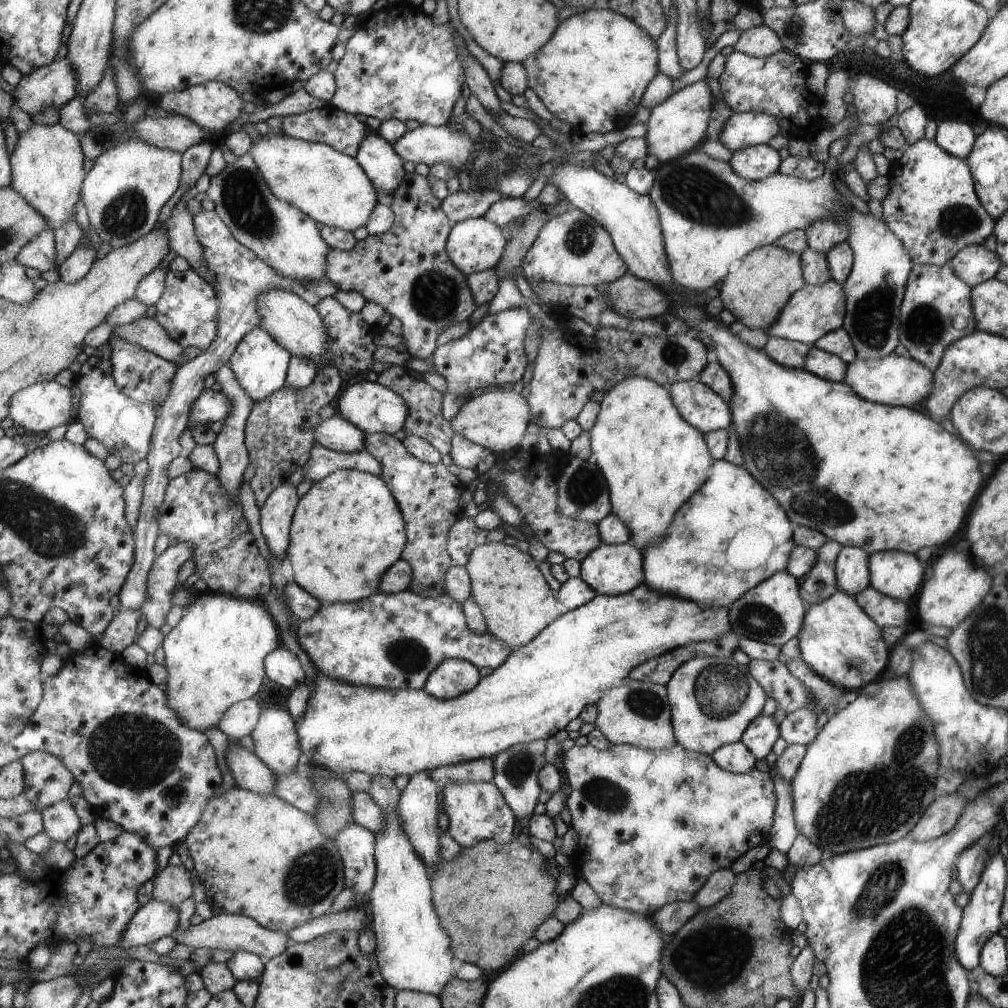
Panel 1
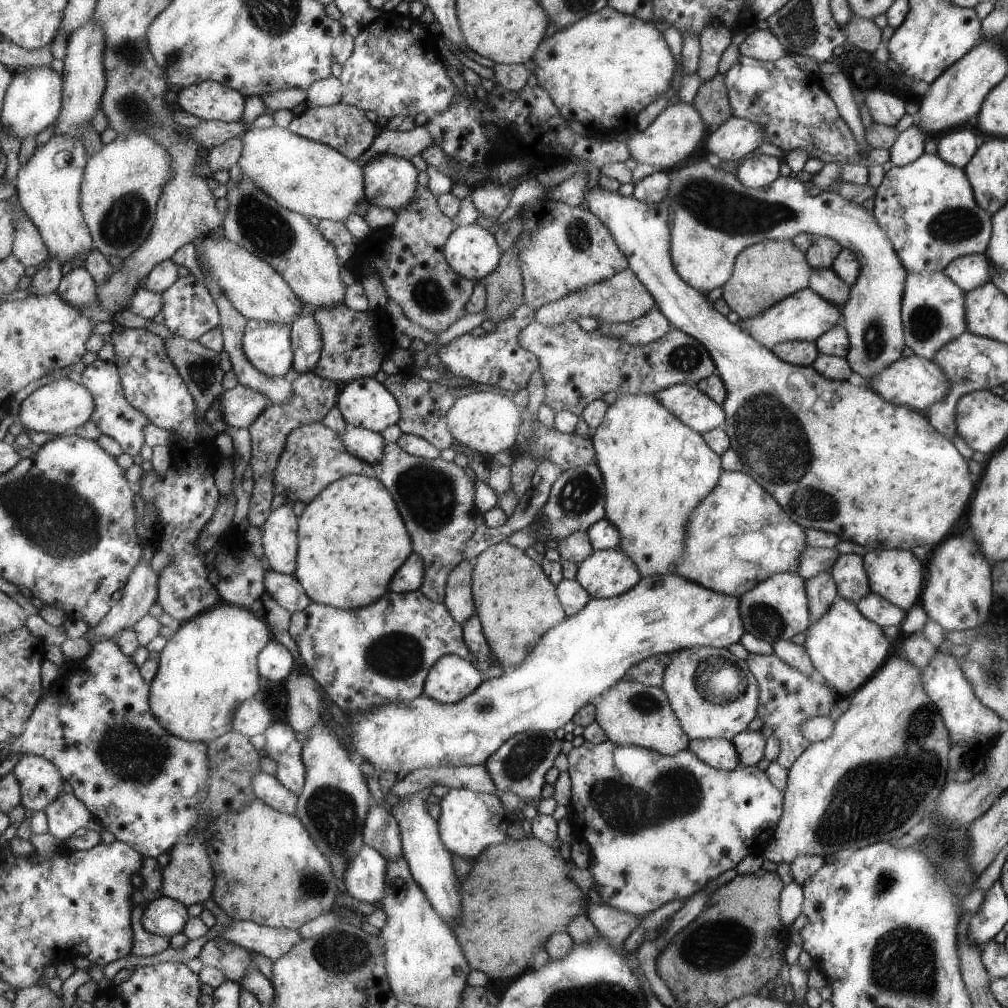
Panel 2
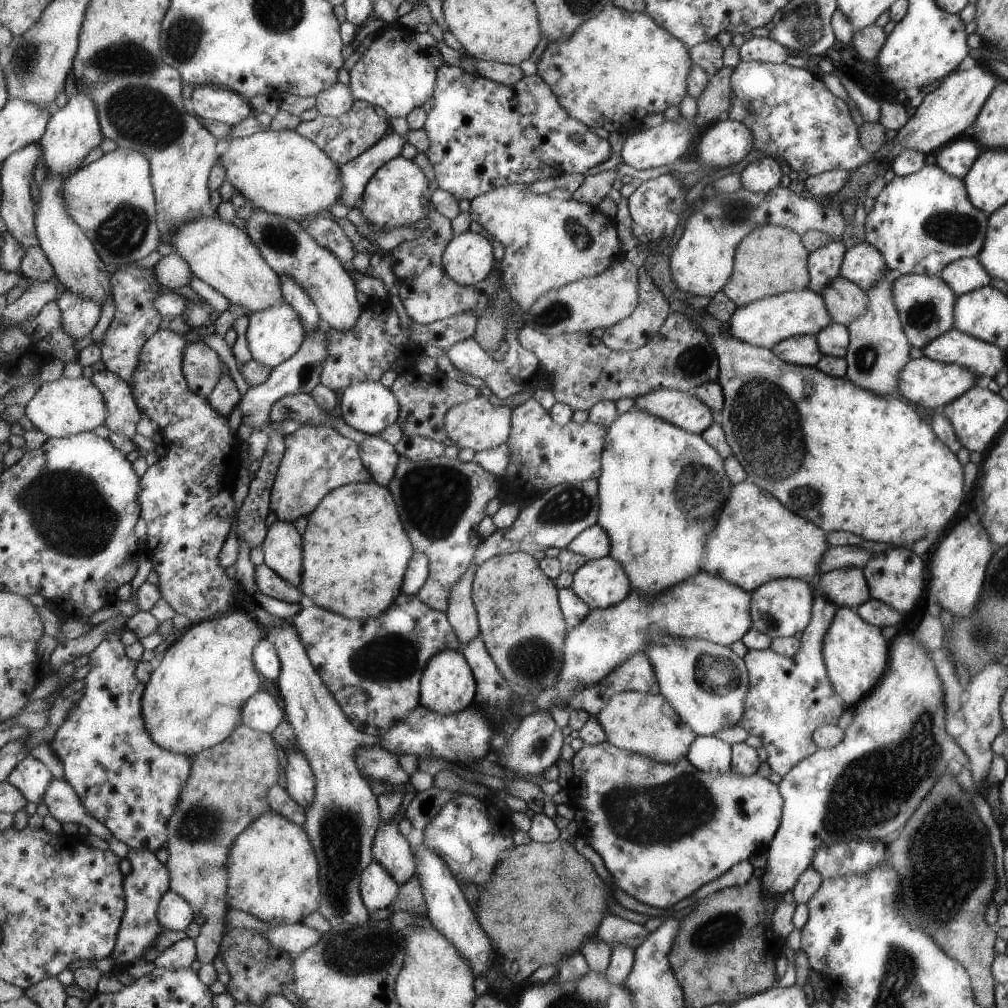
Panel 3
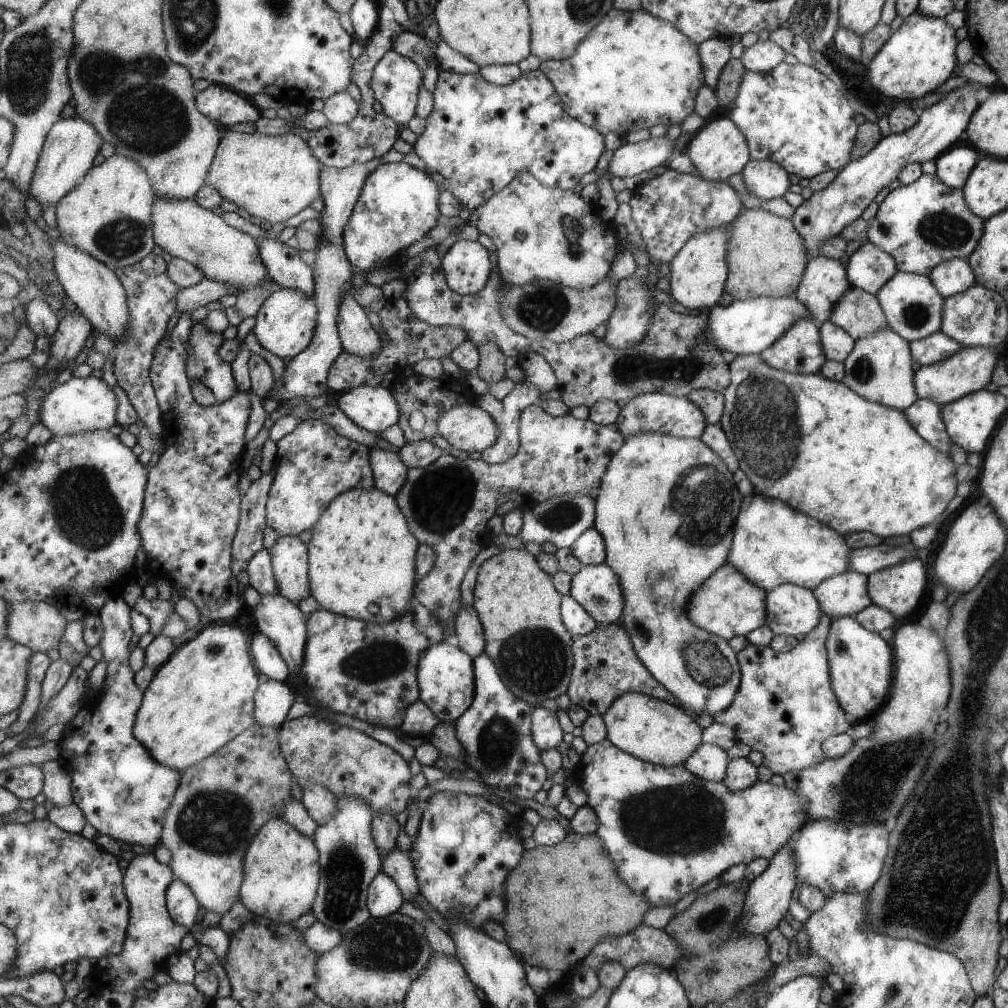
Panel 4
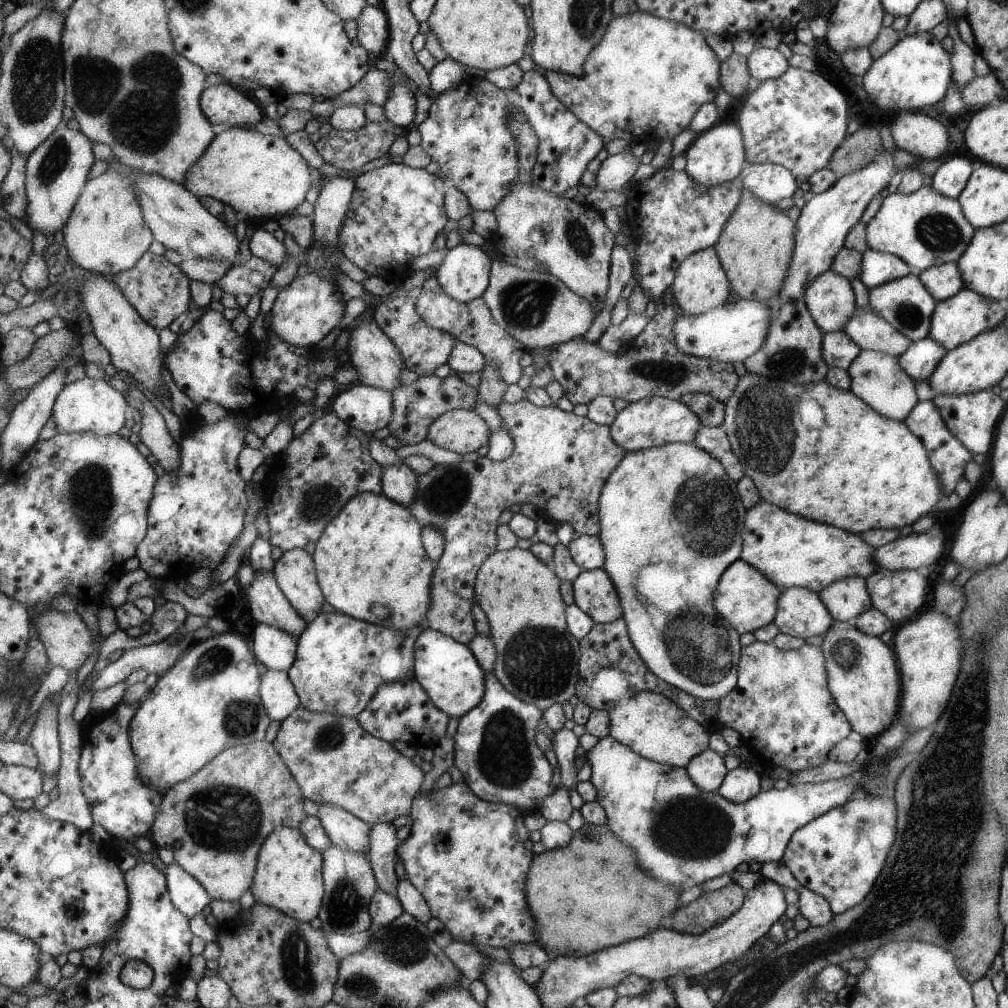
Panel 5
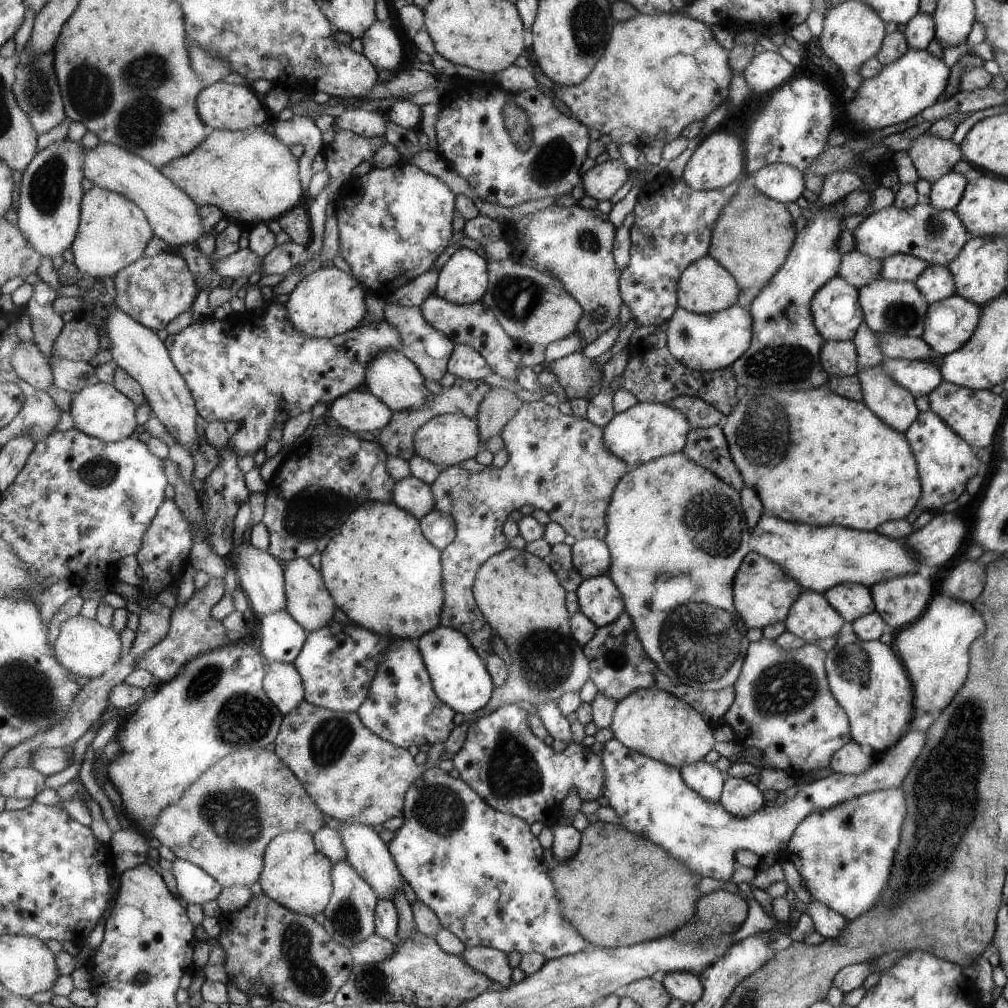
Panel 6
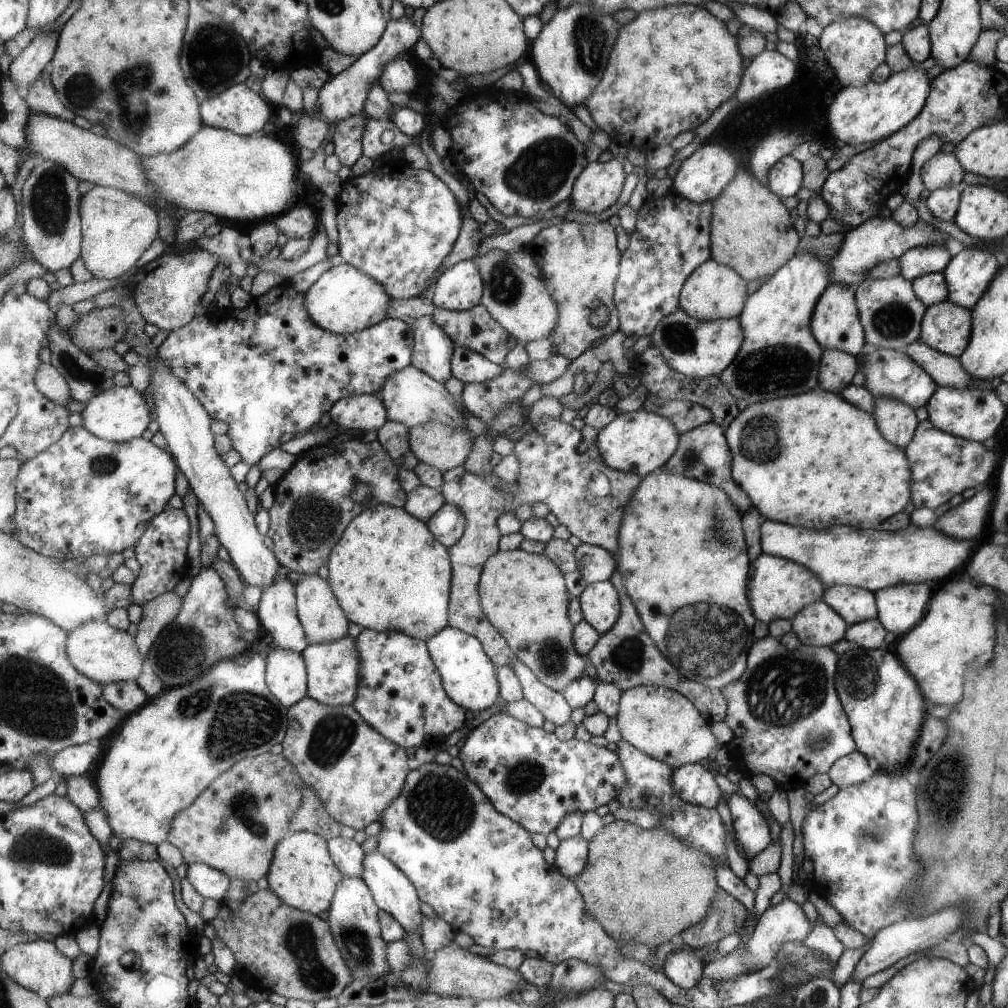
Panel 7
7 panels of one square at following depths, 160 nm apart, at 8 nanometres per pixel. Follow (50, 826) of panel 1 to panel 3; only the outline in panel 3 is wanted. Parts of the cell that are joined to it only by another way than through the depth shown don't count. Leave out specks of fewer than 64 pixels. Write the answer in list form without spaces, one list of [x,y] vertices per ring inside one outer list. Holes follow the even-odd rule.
[[[65,777],[54,778],[51,781],[43,802],[49,808],[49,814],[63,824],[84,826],[89,830],[89,833],[105,840],[114,836],[113,831],[109,830],[108,826],[87,812],[80,795]]]

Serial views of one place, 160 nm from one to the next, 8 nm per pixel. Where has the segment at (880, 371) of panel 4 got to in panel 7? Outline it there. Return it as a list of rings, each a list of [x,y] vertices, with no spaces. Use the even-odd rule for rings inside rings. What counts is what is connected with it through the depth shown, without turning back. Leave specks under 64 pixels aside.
[[[887,396],[873,397],[872,416],[876,420],[880,434],[894,446],[903,449],[912,441],[916,427],[919,425],[915,420],[913,406],[907,406],[905,402]]]

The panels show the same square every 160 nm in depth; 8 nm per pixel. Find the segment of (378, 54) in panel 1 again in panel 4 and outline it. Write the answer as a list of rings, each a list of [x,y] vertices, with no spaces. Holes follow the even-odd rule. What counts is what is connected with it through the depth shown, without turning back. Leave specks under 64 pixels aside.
[[[391,49],[374,68],[371,88],[375,93],[376,100],[381,104],[383,112],[402,127],[417,115],[418,100],[420,99],[421,85],[424,74],[421,68],[411,59],[401,56],[397,51]]]

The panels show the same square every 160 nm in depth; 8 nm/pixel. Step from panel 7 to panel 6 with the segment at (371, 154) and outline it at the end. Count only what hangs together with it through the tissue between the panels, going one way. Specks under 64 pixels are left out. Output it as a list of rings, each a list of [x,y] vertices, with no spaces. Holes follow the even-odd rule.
[[[365,110],[345,111],[335,119],[337,128],[352,130],[364,137],[383,137],[387,132],[388,118],[381,112],[366,112]]]

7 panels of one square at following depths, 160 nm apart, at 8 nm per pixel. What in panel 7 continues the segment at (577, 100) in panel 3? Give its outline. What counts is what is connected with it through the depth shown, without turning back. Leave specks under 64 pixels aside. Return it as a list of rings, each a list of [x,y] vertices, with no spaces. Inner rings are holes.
[[[693,4],[665,6],[639,13],[630,24],[620,28],[620,34],[609,58],[599,86],[585,100],[585,107],[600,130],[612,141],[627,149],[641,148],[645,152],[656,150],[689,130],[697,130],[707,122],[713,112],[733,96],[741,80],[741,56],[735,38],[727,32],[725,24],[709,10]]]

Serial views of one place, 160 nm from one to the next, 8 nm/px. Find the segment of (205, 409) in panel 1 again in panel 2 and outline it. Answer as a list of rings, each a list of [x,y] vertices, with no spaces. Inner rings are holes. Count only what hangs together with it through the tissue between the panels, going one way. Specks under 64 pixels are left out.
[[[238,384],[236,387],[232,386],[230,389],[225,390],[217,404],[224,412],[224,419],[228,426],[249,429],[265,412],[265,409],[268,408],[269,400],[261,391],[256,391],[248,386]]]

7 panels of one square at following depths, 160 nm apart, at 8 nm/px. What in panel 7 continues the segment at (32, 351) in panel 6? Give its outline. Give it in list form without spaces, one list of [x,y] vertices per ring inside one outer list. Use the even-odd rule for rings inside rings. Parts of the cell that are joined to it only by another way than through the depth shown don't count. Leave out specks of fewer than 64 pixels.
[[[41,364],[35,376],[35,382],[41,394],[59,404],[60,406],[69,406],[73,401],[73,392],[69,388],[67,380],[61,375],[61,372],[50,364]]]

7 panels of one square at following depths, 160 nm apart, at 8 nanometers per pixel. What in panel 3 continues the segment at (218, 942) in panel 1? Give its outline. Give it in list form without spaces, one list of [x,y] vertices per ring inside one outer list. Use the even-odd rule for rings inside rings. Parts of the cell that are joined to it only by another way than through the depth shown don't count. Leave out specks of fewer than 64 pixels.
[[[303,922],[284,927],[273,927],[261,933],[269,939],[269,942],[272,942],[272,945],[283,952],[289,951],[293,955],[300,955],[313,945],[317,945],[318,940],[321,940],[325,934]]]

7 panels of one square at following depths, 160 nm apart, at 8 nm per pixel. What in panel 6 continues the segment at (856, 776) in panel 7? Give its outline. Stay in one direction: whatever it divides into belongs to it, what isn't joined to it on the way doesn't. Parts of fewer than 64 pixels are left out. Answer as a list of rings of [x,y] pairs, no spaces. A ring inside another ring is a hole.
[[[851,740],[843,746],[829,761],[833,773],[857,776],[865,772],[875,762],[875,755],[867,755],[861,745]]]

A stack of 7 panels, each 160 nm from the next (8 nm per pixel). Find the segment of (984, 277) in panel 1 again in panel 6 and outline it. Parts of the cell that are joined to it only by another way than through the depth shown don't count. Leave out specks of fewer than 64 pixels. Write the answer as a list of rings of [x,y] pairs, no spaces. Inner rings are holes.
[[[929,264],[916,278],[915,283],[928,304],[955,294],[956,290],[952,274],[948,271],[948,267],[943,265]]]

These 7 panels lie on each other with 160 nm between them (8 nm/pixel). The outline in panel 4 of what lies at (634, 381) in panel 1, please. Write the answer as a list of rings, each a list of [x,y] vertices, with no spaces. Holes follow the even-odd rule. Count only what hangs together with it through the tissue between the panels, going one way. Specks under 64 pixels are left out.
[[[642,432],[637,433],[636,435],[633,435],[632,437],[626,437],[625,444],[621,447],[621,450],[617,452],[616,456],[613,457],[612,464],[609,465],[608,472],[605,473],[604,480],[602,482],[599,496],[596,498],[596,521],[594,522],[594,526],[596,529],[601,533],[601,536],[605,539],[606,544],[606,551],[607,551],[607,558],[606,563],[613,568],[613,570],[616,570],[616,573],[619,575],[622,589],[624,590],[624,597],[626,600],[626,605],[624,608],[624,613],[622,616],[622,625],[625,626],[625,628],[628,630],[628,633],[630,634],[630,637],[633,641],[634,649],[637,651],[637,654],[639,655],[639,658],[648,666],[648,669],[653,673],[653,676],[659,680],[659,682],[662,682],[666,687],[667,690],[670,690],[679,700],[680,700],[680,706],[683,706],[685,710],[689,709],[690,714],[694,716],[695,719],[698,718],[698,715],[702,712],[706,712],[707,714],[711,716],[715,716],[718,712],[721,712],[722,710],[725,710],[728,708],[729,703],[732,701],[732,698],[736,694],[737,687],[740,684],[740,663],[739,659],[736,657],[736,653],[727,645],[727,640],[724,638],[721,638],[719,635],[713,634],[709,632],[708,630],[705,630],[703,627],[697,626],[697,623],[694,623],[689,617],[688,617],[688,608],[685,608],[685,600],[689,600],[691,598],[691,594],[693,592],[696,592],[697,589],[701,588],[701,585],[704,584],[705,581],[708,581],[709,578],[713,576],[721,568],[721,565],[725,564],[727,562],[728,558],[728,552],[731,548],[732,544],[732,530],[734,529],[734,521],[736,520],[738,513],[740,512],[740,502],[744,496],[740,493],[740,489],[736,486],[736,481],[733,478],[733,475],[731,471],[728,469],[727,464],[723,461],[720,454],[717,454],[716,450],[713,450],[712,447],[710,447],[708,444],[705,444],[702,441],[702,438],[699,437],[698,439],[690,439],[690,438],[679,438],[673,435],[664,435],[661,433],[650,433],[650,432]],[[651,570],[659,570],[661,574],[677,574],[676,579],[671,579],[673,584],[676,586],[676,590],[679,590],[681,592],[681,588],[683,588],[683,594],[685,594],[685,586],[687,586],[687,596],[685,596],[685,600],[683,602],[679,602],[679,606],[677,608],[673,608],[673,610],[667,610],[667,608],[663,608],[663,610],[659,610],[655,604],[653,604],[653,598],[649,596],[649,592],[645,590],[645,588],[639,588],[639,586],[643,586],[645,584],[645,574],[649,574]]]

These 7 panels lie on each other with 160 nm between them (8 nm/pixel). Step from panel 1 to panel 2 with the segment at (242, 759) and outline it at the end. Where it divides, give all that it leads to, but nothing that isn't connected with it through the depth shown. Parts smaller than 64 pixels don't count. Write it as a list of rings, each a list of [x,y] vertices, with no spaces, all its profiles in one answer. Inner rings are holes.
[[[260,771],[254,777],[253,786],[258,798],[275,810],[290,815],[296,814],[300,795],[289,790],[289,787],[286,787],[276,776]]]

